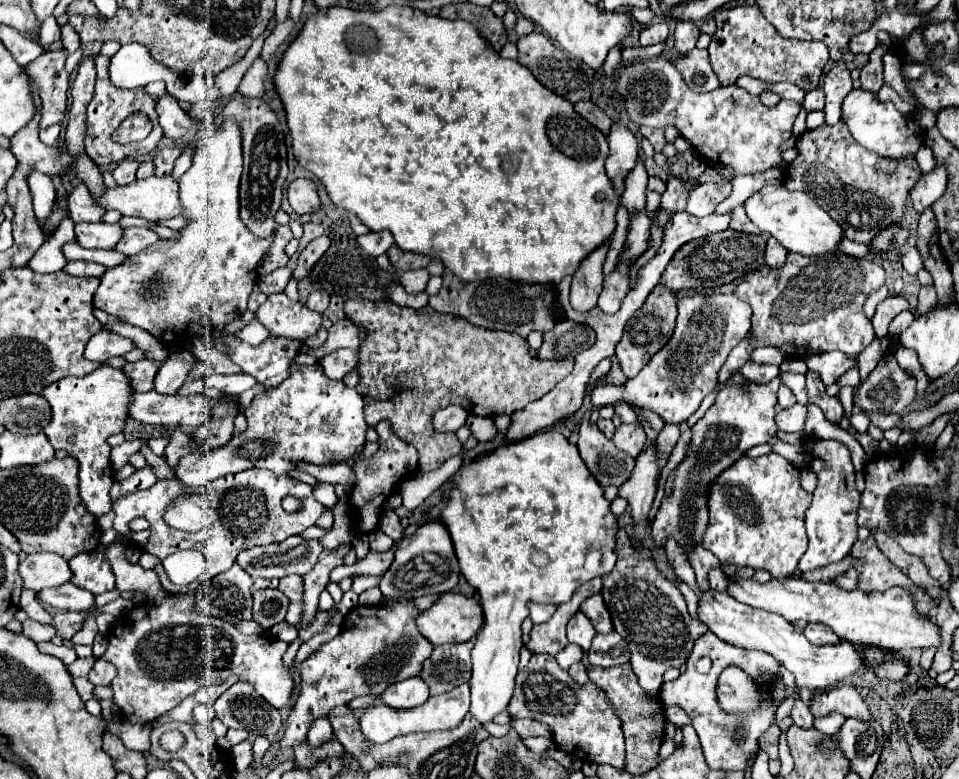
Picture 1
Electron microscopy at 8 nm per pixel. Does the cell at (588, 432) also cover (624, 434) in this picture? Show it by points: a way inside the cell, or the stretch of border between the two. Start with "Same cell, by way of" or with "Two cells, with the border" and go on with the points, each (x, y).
Two cells, with the border (612, 439), (613, 443), (617, 446), (617, 449), (620, 449), (621, 451), (624, 451), (625, 453), (631, 455), (631, 457), (635, 458)

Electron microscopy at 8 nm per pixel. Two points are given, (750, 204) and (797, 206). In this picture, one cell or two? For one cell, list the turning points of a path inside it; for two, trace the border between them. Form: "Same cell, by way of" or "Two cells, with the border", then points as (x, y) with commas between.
Same cell, by way of (774, 212), (797, 205)

